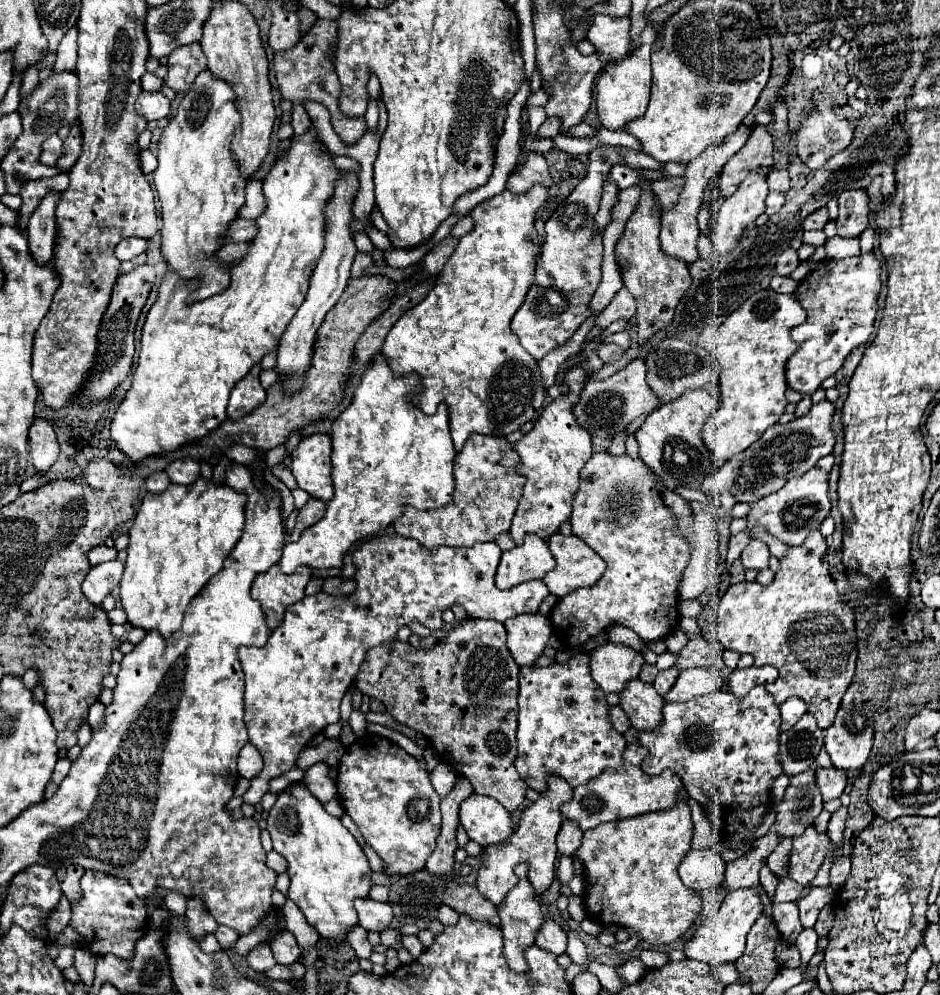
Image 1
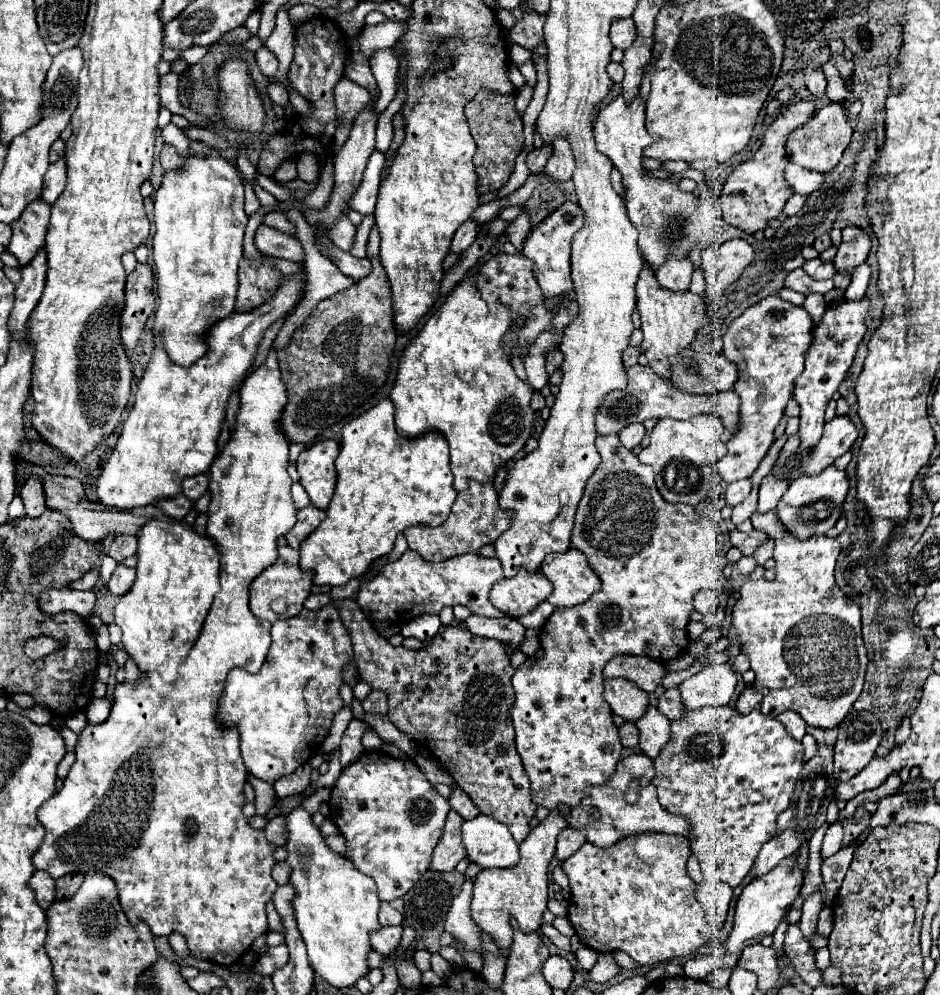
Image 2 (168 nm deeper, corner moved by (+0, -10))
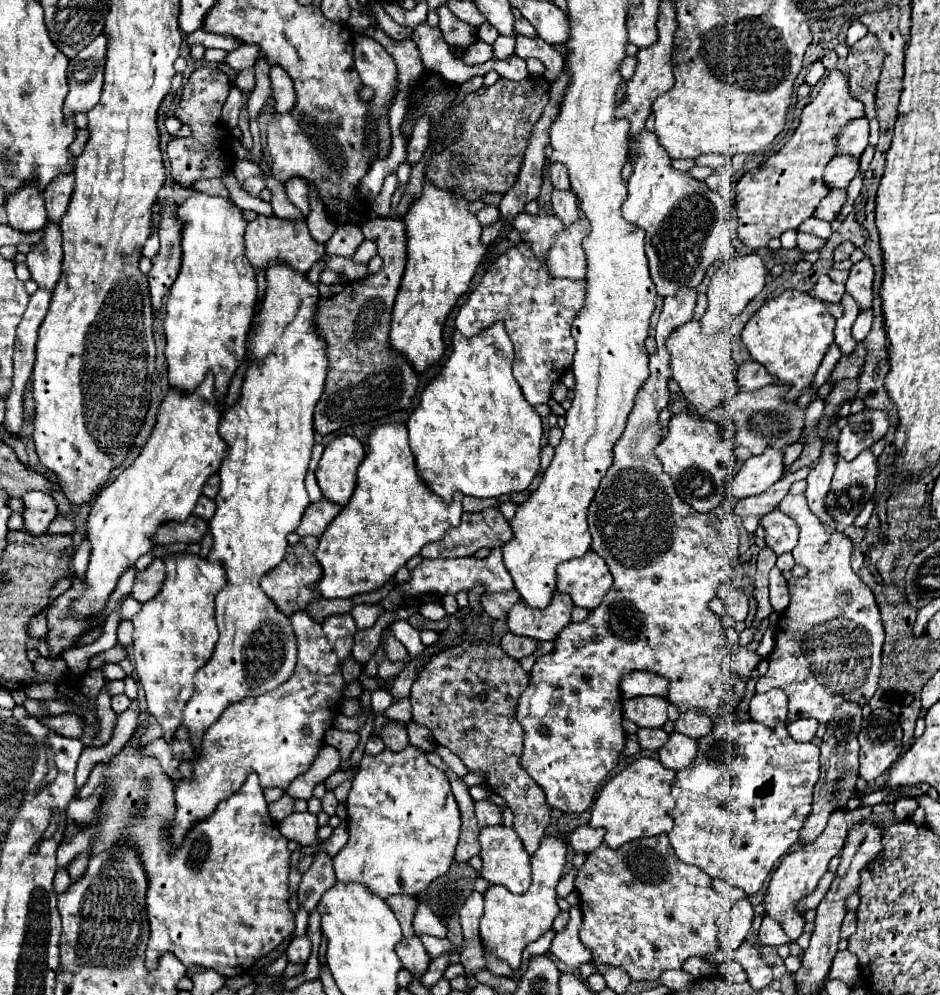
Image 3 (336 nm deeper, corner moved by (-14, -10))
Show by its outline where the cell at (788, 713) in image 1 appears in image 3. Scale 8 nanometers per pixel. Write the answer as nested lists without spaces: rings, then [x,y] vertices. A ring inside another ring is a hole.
[[[812,718],[788,722],[788,732],[796,742],[810,742],[816,736],[816,728],[818,728],[818,722]]]

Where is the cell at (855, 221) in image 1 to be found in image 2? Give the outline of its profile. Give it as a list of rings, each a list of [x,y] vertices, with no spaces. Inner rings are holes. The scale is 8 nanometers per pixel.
[[[860,228],[842,230],[842,244],[834,258],[836,272],[848,274],[852,278],[854,268],[868,258],[868,252],[870,252],[870,238]]]

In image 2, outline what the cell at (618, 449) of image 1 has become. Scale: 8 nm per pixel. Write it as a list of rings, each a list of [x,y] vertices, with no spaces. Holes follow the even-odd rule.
[[[630,424],[626,430],[620,432],[620,442],[628,450],[636,448],[642,442],[642,438],[644,438],[644,424]]]

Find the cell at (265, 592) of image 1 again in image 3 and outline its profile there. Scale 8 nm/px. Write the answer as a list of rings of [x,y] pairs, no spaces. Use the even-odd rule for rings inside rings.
[[[312,536],[302,538],[298,544],[288,546],[288,548],[286,548],[286,556],[284,556],[284,560],[280,562],[280,566],[276,566],[274,570],[270,570],[270,572],[260,580],[260,586],[262,586],[262,590],[266,592],[266,596],[272,598],[272,602],[276,604],[276,608],[282,610],[282,614],[286,614],[286,616],[290,616],[292,612],[296,612],[296,610],[288,608],[288,602],[290,602],[290,600],[296,600],[298,610],[306,610],[306,606],[308,606],[312,600],[318,600],[318,598],[320,598],[320,596],[316,594],[316,590],[314,590],[314,584],[322,578],[322,568],[320,568],[320,564],[318,564],[316,556],[314,556],[316,548],[318,548],[318,540],[316,540],[316,538],[312,538]]]

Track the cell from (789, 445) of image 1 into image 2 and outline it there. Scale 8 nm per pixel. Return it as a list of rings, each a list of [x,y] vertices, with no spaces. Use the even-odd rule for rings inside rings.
[[[836,416],[834,420],[826,422],[818,446],[810,452],[808,462],[802,460],[802,470],[796,472],[794,468],[790,470],[790,480],[796,480],[800,476],[814,476],[822,472],[826,466],[834,464],[838,456],[848,452],[856,438],[858,438],[858,430],[848,416]]]

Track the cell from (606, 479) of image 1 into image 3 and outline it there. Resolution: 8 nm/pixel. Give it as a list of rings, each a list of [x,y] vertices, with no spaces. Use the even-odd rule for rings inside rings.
[[[680,288],[680,292],[676,296],[668,296],[664,298],[664,308],[660,312],[660,318],[658,318],[658,324],[656,324],[656,342],[658,342],[658,352],[654,356],[650,356],[650,378],[644,382],[642,390],[638,392],[636,396],[636,404],[628,416],[628,424],[622,432],[622,436],[616,440],[614,444],[614,464],[608,468],[608,472],[604,474],[604,478],[600,480],[600,488],[588,508],[588,526],[590,526],[590,534],[592,534],[592,550],[604,558],[604,562],[608,564],[610,568],[610,574],[614,576],[614,584],[612,588],[608,590],[608,594],[604,596],[604,602],[594,608],[588,618],[584,622],[570,622],[568,628],[564,628],[560,632],[560,636],[554,640],[554,650],[546,656],[540,656],[530,672],[530,684],[528,688],[522,692],[520,696],[520,702],[518,702],[518,722],[524,730],[524,756],[520,760],[522,768],[536,780],[536,784],[544,790],[546,794],[546,800],[552,808],[560,810],[560,812],[584,812],[592,806],[594,802],[594,794],[596,794],[596,788],[600,786],[602,780],[608,778],[608,774],[618,768],[620,764],[620,758],[624,756],[624,746],[626,746],[626,732],[622,725],[623,722],[623,710],[622,710],[622,696],[620,696],[620,678],[630,672],[630,670],[650,670],[650,672],[658,672],[662,676],[668,676],[672,686],[670,686],[670,692],[668,692],[668,702],[676,704],[682,712],[688,710],[688,708],[698,708],[702,710],[706,716],[718,716],[720,714],[720,704],[722,702],[730,702],[730,704],[738,704],[740,698],[744,696],[744,688],[746,688],[746,682],[744,680],[736,680],[732,678],[728,672],[722,670],[722,662],[724,658],[728,656],[726,652],[726,638],[724,638],[724,630],[720,626],[720,620],[714,612],[710,612],[708,608],[708,602],[712,598],[716,598],[716,588],[724,582],[736,582],[742,572],[740,572],[739,563],[739,542],[738,542],[738,530],[736,530],[736,524],[734,522],[724,522],[720,520],[714,512],[706,512],[706,514],[700,514],[700,512],[692,512],[692,508],[688,508],[688,504],[684,504],[676,490],[674,490],[674,484],[670,480],[668,474],[664,474],[662,470],[662,464],[660,460],[656,458],[654,454],[654,446],[660,442],[662,438],[662,428],[658,426],[658,414],[660,410],[666,408],[668,404],[668,378],[670,378],[670,368],[668,368],[668,352],[666,352],[666,346],[664,346],[664,340],[670,336],[670,332],[678,326],[682,326],[684,322],[688,322],[694,314],[694,308],[696,308],[696,288]]]

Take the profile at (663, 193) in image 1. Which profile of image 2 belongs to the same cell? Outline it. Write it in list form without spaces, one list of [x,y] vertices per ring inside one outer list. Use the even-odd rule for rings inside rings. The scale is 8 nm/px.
[[[618,96],[614,102],[610,102],[608,106],[604,106],[600,112],[598,112],[598,118],[594,122],[594,140],[596,140],[596,150],[606,154],[614,168],[620,170],[622,174],[622,186],[624,186],[624,204],[626,204],[626,212],[628,212],[628,218],[632,220],[632,224],[636,226],[636,230],[640,232],[640,238],[638,238],[638,248],[640,248],[640,254],[644,256],[644,262],[656,270],[660,268],[668,256],[674,256],[678,260],[682,260],[694,246],[698,246],[700,242],[714,242],[716,240],[716,232],[714,228],[718,226],[716,218],[712,220],[712,232],[704,220],[704,214],[702,212],[696,212],[698,210],[698,198],[696,194],[692,192],[682,192],[678,188],[678,182],[676,180],[658,180],[658,178],[652,178],[652,176],[646,176],[646,168],[642,166],[642,152],[646,146],[650,146],[650,142],[654,142],[654,138],[646,132],[646,126],[644,126],[644,102],[640,98],[636,98],[632,104],[626,104],[622,96]]]

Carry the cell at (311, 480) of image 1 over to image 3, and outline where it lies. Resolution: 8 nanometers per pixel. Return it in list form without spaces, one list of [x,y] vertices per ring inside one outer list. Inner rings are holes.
[[[354,436],[332,440],[316,468],[316,480],[324,498],[346,506],[356,484],[356,468],[364,458],[364,446]]]

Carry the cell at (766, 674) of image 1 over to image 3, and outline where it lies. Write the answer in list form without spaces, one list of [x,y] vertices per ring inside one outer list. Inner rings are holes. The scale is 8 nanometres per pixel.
[[[774,688],[766,694],[754,694],[750,700],[750,718],[766,724],[770,728],[774,728],[774,724],[778,720],[784,722],[786,712],[788,712],[788,698],[778,688]]]

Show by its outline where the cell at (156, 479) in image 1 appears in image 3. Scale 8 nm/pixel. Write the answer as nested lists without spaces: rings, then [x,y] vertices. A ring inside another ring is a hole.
[[[200,496],[198,498],[198,504],[196,504],[196,508],[194,508],[194,516],[200,516],[202,520],[210,520],[212,518],[212,514],[214,514],[214,510],[216,510],[216,504],[214,504],[214,500],[210,500],[210,498],[206,498],[206,496]]]

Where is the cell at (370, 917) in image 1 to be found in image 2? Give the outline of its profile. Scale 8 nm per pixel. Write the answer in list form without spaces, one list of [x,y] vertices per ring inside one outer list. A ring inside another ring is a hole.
[[[390,926],[390,928],[382,928],[378,932],[374,932],[374,936],[370,936],[372,940],[372,948],[384,956],[392,956],[398,948],[400,948],[400,940],[402,940],[402,928],[400,926]]]

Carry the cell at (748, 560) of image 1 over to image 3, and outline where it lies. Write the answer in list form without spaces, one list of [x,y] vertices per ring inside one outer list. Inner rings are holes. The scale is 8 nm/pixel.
[[[774,508],[770,514],[760,518],[760,526],[766,532],[766,544],[772,552],[792,552],[792,548],[798,542],[798,526],[790,516]]]

